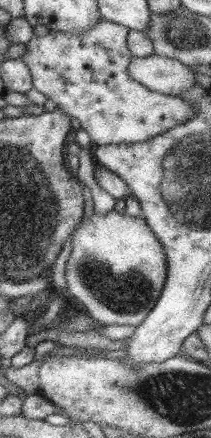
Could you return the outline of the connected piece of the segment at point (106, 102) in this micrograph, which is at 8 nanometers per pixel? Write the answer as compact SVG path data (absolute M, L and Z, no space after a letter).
M102 18L77 34L49 29L45 35L36 36L34 34L30 41L26 41L24 53L19 57L30 72L32 88L40 92L46 100L52 100L64 114L76 119L81 129L86 131L92 143L96 145L146 141L194 117L192 104L186 103L180 97L152 92L130 80L130 76L126 72L126 67L132 59L126 44L128 30L123 25Z

